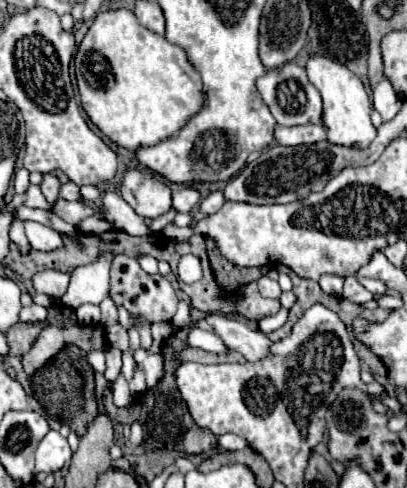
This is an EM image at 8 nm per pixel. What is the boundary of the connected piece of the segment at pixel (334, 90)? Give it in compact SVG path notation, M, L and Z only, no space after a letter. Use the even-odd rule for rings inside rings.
M311 54L305 64L309 82L319 90L323 98L323 126L327 130L327 140L341 146L369 146L369 142L375 138L375 126L371 124L371 100L365 92L363 82L349 72L343 64L337 64L335 60L329 60L327 56Z

